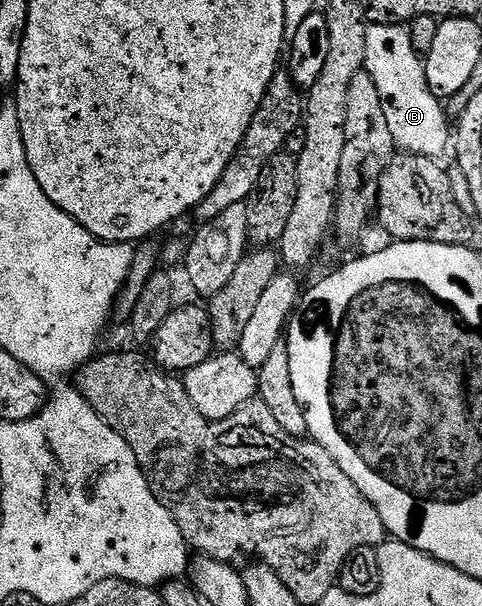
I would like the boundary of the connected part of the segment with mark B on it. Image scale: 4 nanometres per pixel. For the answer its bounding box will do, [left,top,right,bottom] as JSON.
[364,24,451,158]

